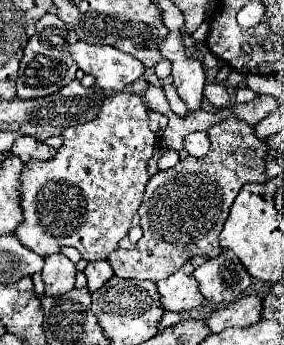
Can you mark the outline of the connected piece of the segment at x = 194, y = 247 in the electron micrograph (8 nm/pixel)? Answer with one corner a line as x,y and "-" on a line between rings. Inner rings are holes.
236,118
215,124
207,133
210,154
206,158
180,160
174,168
162,170
150,178
138,210
144,236
134,244
134,248
116,248
108,258
116,276
156,282
174,274
194,256
212,258
222,252
218,234
224,228
236,194
248,182
266,182
266,144
256,138
250,124

